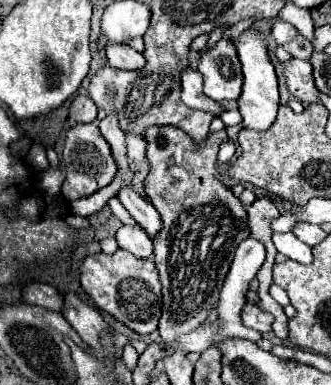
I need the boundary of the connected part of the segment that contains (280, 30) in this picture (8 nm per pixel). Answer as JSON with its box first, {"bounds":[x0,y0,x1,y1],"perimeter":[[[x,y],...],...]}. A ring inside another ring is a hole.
{"bounds":[271,22,299,44],"perimeter":[[[277,22],[271,30],[271,36],[279,42],[279,44],[287,44],[291,40],[295,40],[299,36],[299,30],[293,26],[293,24],[287,24],[287,22]]]}

